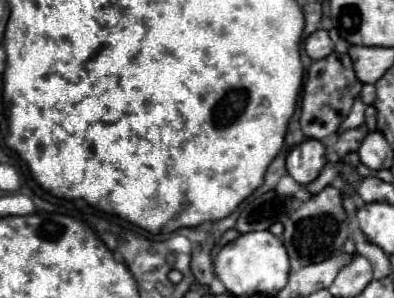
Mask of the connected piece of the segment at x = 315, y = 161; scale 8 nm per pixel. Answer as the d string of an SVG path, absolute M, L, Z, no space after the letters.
M305 139L287 155L287 171L301 185L309 185L311 181L315 181L325 163L325 147L317 139Z

